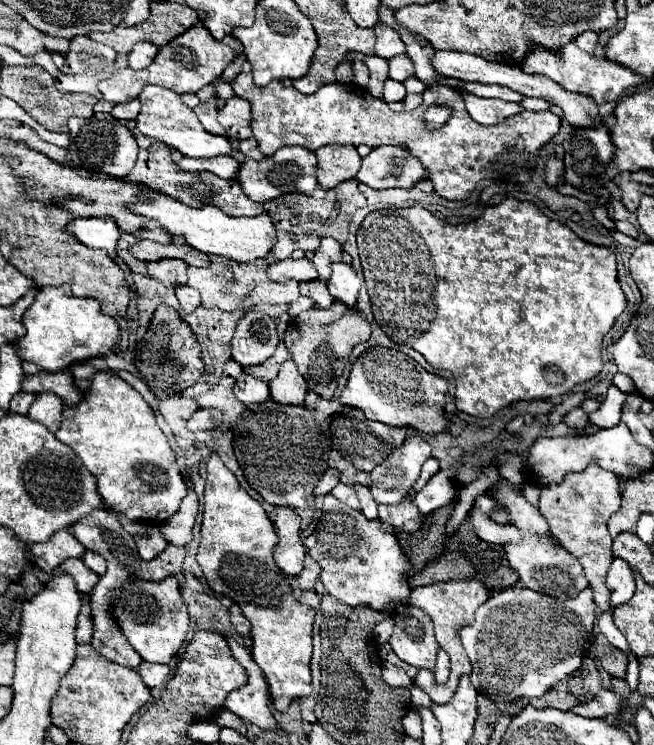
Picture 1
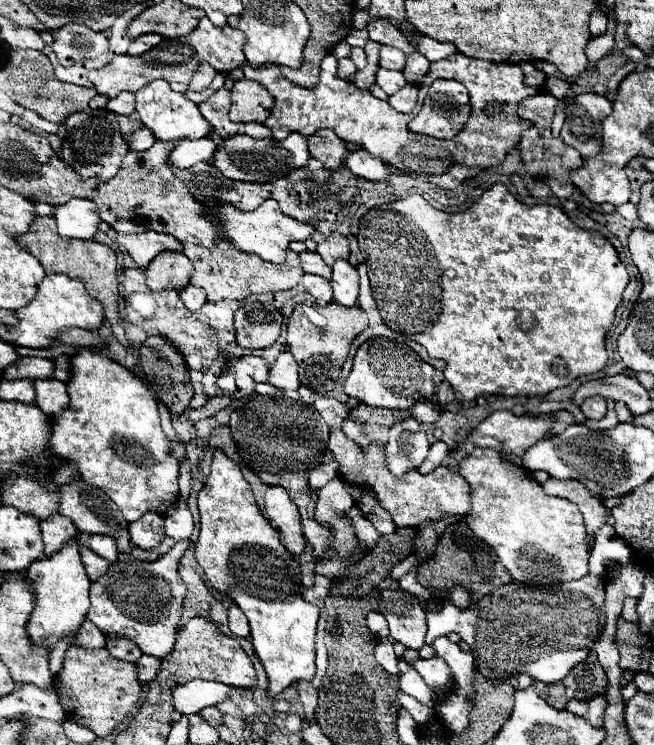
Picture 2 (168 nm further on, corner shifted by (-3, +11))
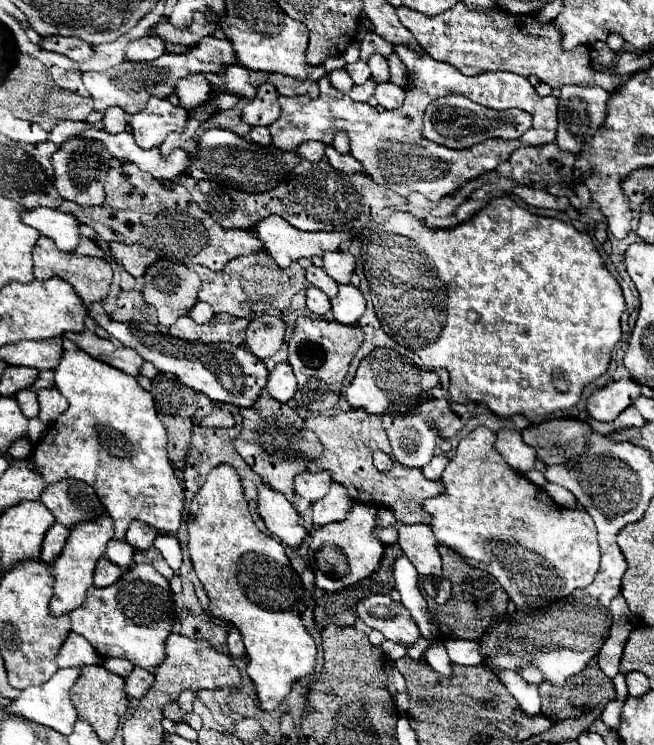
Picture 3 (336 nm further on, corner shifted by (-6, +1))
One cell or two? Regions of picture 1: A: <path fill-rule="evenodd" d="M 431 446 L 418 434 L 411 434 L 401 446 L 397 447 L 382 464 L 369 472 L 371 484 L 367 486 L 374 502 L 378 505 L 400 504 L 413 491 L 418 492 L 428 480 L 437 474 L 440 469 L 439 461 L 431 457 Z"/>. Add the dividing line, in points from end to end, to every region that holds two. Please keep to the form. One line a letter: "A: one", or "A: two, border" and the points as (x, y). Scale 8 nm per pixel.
A: two, border (431, 457), (422, 464), (419, 475), (413, 483), (413, 490)

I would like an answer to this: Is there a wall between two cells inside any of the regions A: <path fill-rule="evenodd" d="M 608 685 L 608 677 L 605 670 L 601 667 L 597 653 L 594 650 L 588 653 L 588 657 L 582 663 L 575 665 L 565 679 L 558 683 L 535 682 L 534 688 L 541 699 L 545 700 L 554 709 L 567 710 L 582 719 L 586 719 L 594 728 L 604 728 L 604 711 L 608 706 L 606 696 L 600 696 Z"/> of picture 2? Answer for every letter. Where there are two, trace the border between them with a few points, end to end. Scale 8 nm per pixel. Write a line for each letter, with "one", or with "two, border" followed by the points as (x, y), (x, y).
A: two, border (599, 696), (595, 695), (587, 699), (571, 699), (565, 704), (565, 709)

